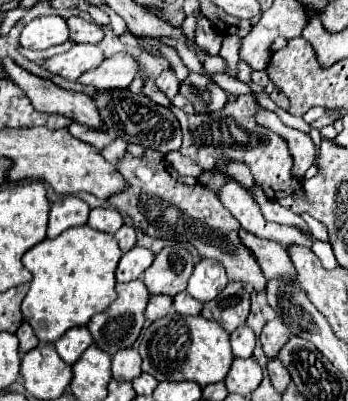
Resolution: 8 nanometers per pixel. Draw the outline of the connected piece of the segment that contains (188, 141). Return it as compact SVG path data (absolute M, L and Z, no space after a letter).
M253 94L229 96L227 104L219 112L195 114L189 116L179 108L171 108L179 118L183 130L183 148L181 154L195 160L205 170L217 170L219 158L239 160L251 168L255 182L261 184L263 190L269 192L271 200L279 200L281 196L303 196L303 178L293 176L293 156L289 152L287 142L273 134L269 128L263 128L255 116L263 110Z

